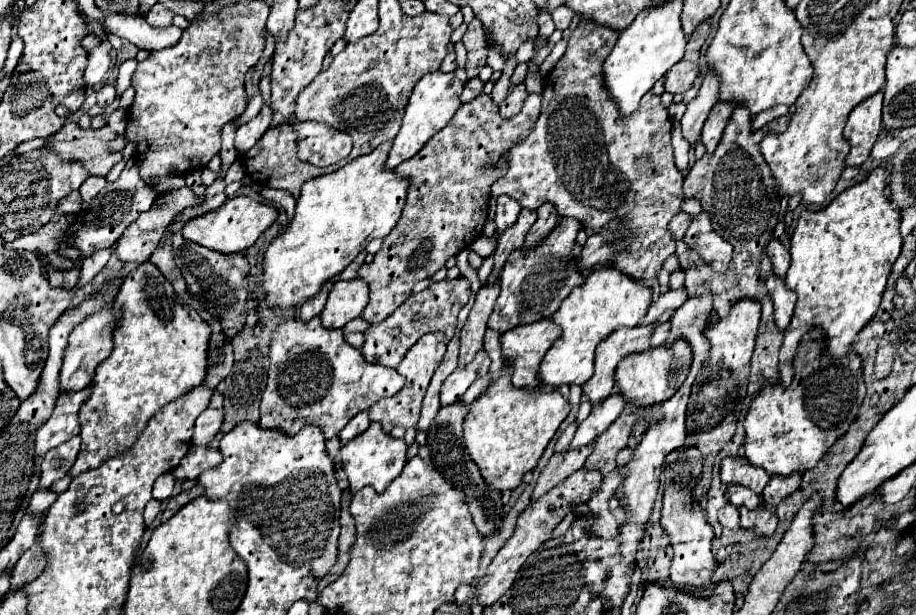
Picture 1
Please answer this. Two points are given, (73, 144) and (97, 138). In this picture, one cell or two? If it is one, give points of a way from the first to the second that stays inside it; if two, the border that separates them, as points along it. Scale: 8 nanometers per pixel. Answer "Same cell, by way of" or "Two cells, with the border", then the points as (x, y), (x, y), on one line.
Same cell, by way of (85, 142)

